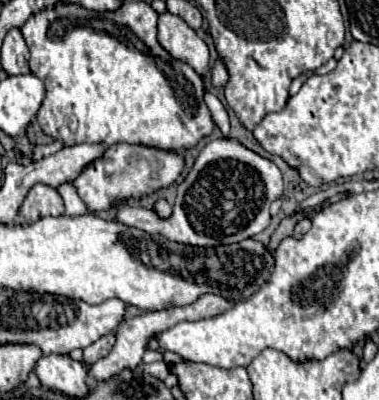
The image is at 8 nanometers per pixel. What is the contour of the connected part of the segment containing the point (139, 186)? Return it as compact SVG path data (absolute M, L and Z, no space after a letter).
M118 143L118 145L110 145L102 157L88 163L82 169L80 177L76 177L70 183L76 187L88 211L96 213L114 207L116 205L114 195L134 195L134 199L142 199L162 187L170 187L182 173L182 167L184 167L184 157L176 151L160 151L144 145Z

